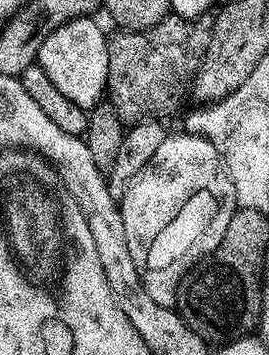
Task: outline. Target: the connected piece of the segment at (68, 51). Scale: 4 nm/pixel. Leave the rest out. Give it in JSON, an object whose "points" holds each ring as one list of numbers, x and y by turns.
{"points":[[81,18,58,26,58,30,54,30,54,34,50,34,46,42,42,42,38,57,39,66,46,70,50,82,54,82,54,86,58,86,58,90,61,94,66,94,70,102,82,106,85,110,101,103,108,90,109,37,104,36,103,30,94,21,92,18]]}

